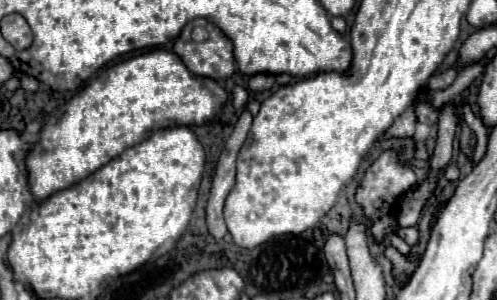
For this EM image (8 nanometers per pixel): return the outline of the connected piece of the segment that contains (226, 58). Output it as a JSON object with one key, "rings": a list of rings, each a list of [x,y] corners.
{"rings":[[[195,18],[183,28],[181,36],[173,44],[173,54],[177,54],[183,60],[183,64],[187,66],[187,70],[195,76],[225,80],[235,72],[233,44],[229,42],[229,38],[215,24],[207,22],[205,18]]]}

